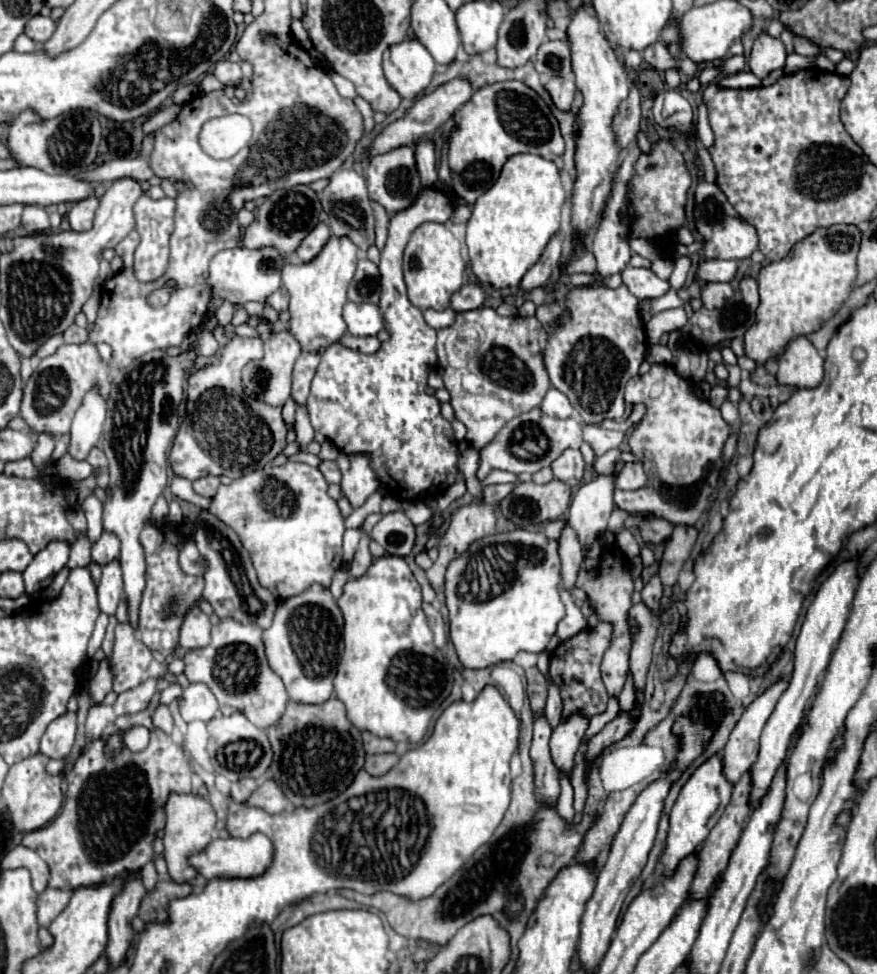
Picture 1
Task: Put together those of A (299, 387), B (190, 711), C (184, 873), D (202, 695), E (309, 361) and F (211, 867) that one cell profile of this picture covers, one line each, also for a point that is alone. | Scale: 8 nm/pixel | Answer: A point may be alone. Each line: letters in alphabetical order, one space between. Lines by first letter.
A E
B D
C
F

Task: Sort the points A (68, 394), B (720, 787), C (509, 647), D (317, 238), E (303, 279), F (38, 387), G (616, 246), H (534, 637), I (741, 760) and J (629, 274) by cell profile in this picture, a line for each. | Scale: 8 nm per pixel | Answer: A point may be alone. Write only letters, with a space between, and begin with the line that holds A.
A F
B
C H
D
E
G
I
J

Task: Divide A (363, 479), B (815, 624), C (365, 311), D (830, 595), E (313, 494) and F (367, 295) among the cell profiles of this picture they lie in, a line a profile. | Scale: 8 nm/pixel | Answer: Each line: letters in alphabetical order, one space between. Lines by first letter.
A
B D
C
E
F

